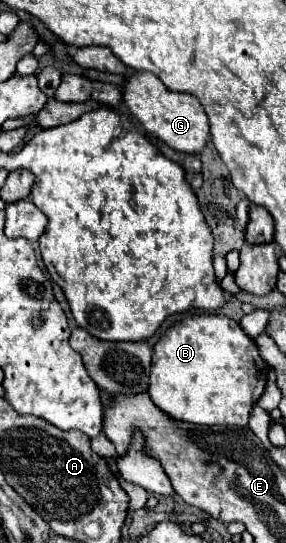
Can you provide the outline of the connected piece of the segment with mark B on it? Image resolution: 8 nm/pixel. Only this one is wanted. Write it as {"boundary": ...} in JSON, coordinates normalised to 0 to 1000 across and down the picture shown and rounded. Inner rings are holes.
{"boundary":[[[664,580],[664,584],[643,584],[636,591],[622,591],[615,599],[601,599],[601,602],[552,624],[552,632],[538,635],[538,646],[531,646],[531,676],[524,676],[524,716],[517,716],[517,724],[524,724],[531,738],[538,738],[566,757],[587,757],[587,764],[608,768],[608,772],[657,775],[657,779],[685,779],[685,783],[832,783],[832,786],[860,786],[860,783],[867,783],[874,757],[881,757],[888,742],[902,738],[902,727],[916,727],[916,720],[923,720],[930,691],[937,691],[937,672],[930,672],[930,665],[909,657],[895,632],[839,606],[839,599],[832,599],[818,587],[804,587],[804,584],[790,584],[790,580]]]}

